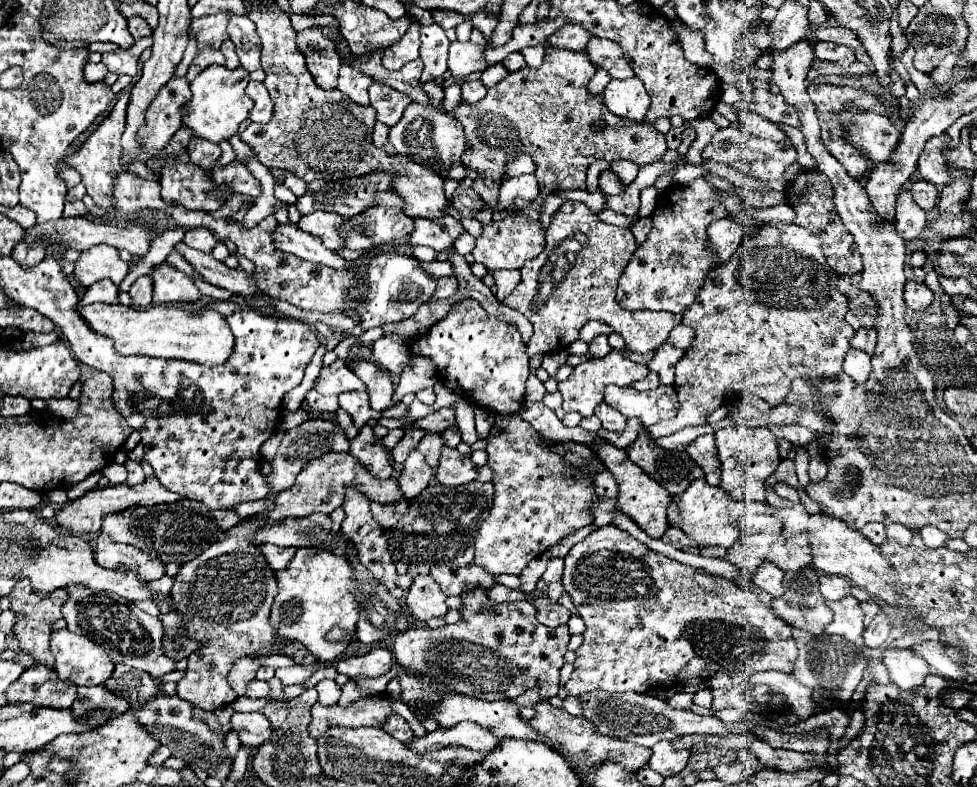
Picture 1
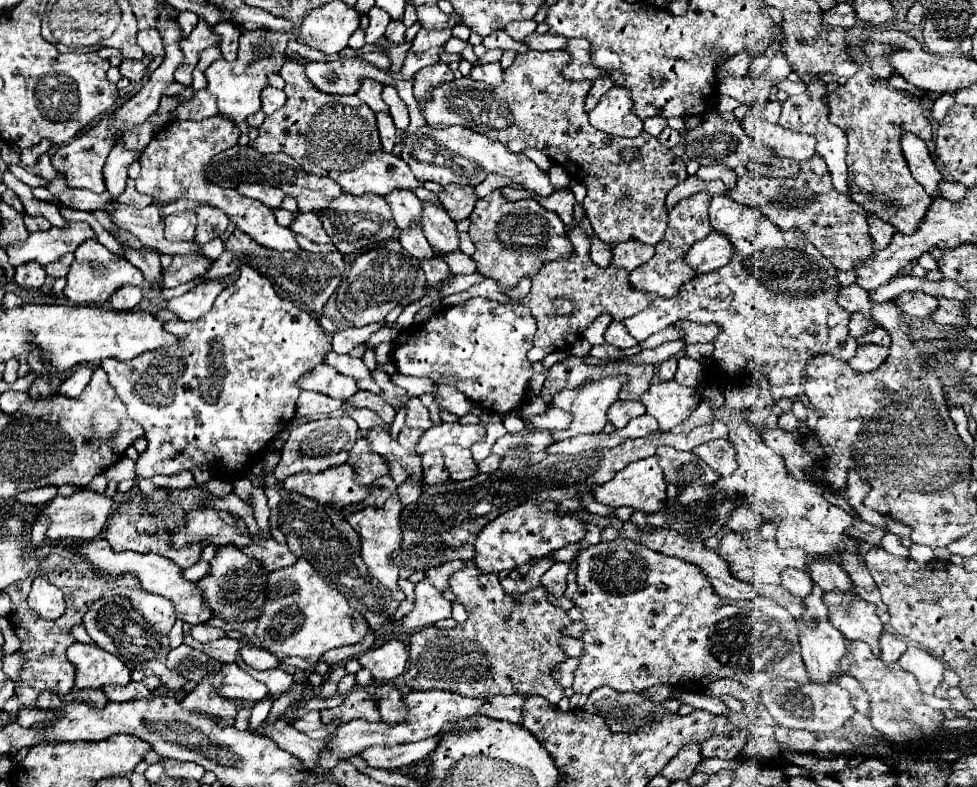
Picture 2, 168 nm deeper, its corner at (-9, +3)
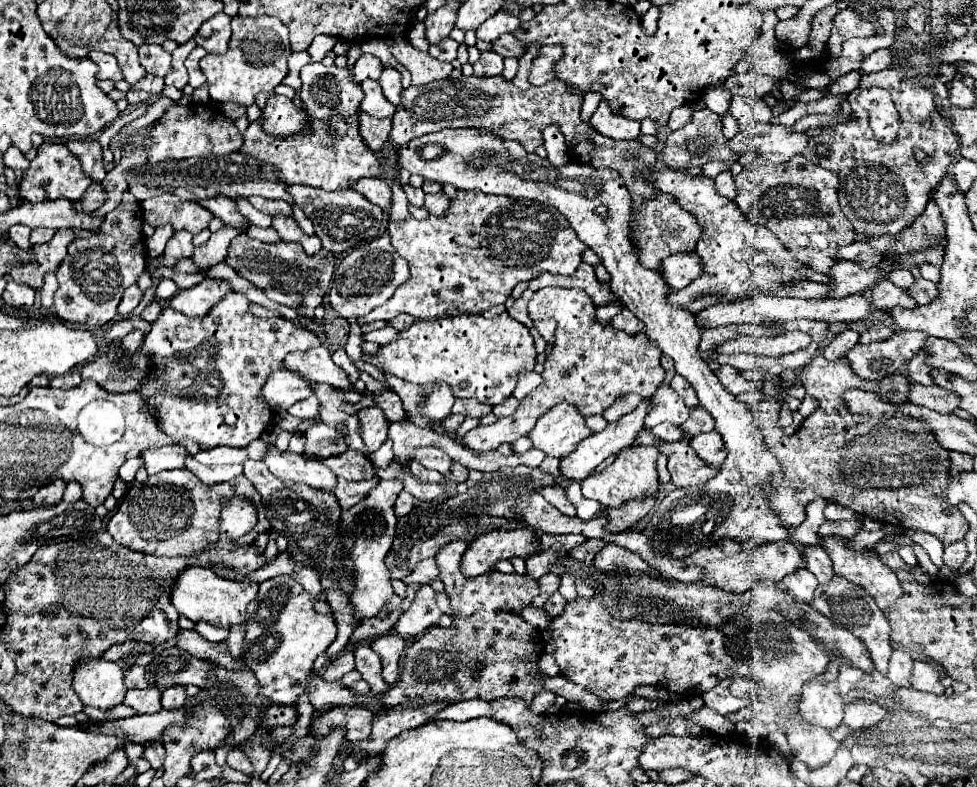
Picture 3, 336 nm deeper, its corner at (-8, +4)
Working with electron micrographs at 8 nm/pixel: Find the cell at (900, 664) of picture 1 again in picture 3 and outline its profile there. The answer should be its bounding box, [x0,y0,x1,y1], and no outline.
[910,659,944,695]

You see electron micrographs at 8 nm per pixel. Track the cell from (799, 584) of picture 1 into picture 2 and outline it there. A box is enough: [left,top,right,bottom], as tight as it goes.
[799,588,845,684]

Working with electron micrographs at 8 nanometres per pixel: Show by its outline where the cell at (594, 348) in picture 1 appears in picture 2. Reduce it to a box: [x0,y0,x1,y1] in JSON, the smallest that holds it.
[605,322,637,348]

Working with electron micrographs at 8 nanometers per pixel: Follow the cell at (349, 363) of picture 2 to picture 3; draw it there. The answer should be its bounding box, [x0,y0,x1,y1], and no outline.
[284,345,354,393]

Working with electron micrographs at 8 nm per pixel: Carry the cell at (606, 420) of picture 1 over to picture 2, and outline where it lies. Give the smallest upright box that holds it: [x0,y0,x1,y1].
[609,400,645,428]

